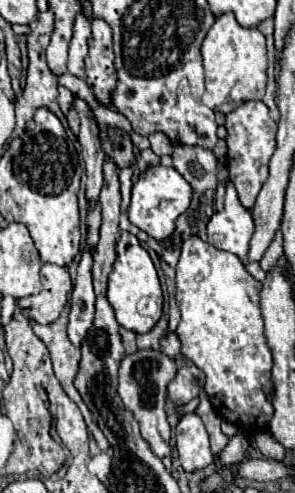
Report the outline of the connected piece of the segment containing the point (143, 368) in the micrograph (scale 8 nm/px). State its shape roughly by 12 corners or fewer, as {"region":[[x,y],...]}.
{"region":[[136,351],[118,395],[158,457],[170,455],[166,387],[176,363]]}

